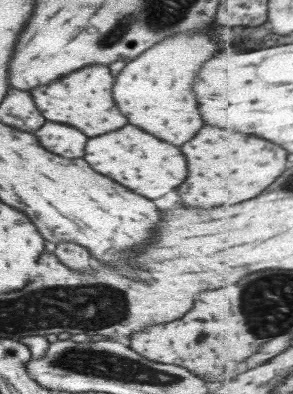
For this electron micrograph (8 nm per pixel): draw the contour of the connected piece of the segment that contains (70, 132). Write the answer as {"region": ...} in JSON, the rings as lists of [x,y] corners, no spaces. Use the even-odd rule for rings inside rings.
{"region":[[[44,120],[33,133],[39,145],[51,153],[67,159],[83,157],[88,137],[70,125]]]}

